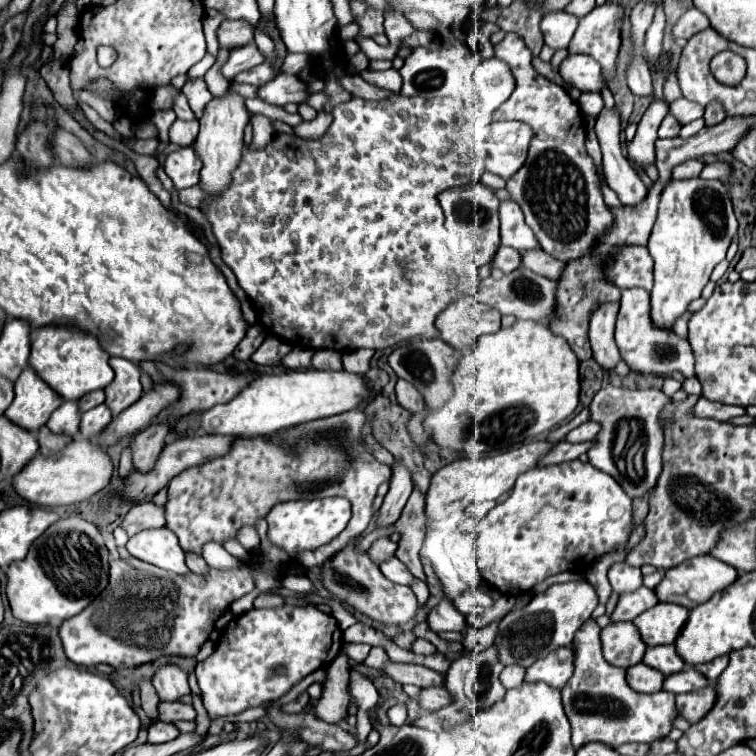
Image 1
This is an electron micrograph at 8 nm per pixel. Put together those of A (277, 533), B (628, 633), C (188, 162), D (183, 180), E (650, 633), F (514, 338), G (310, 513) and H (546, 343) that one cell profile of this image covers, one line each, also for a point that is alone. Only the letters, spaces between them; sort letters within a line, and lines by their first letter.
A G
B
C D
E
F H

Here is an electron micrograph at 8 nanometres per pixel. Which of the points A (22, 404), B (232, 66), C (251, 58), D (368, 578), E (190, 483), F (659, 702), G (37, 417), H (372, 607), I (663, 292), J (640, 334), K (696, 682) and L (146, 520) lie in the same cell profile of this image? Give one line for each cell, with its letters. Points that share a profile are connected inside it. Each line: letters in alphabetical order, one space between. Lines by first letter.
A G
B C
D H
E
F
I
J
K
L

